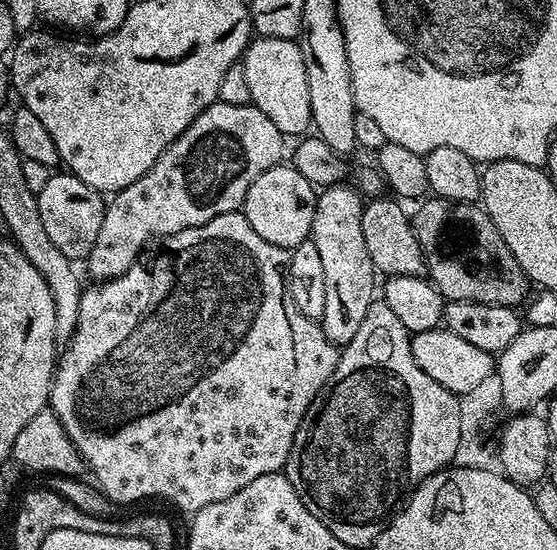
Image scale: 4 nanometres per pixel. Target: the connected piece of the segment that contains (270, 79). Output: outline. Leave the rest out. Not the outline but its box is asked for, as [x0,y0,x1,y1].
[241,37,312,136]

